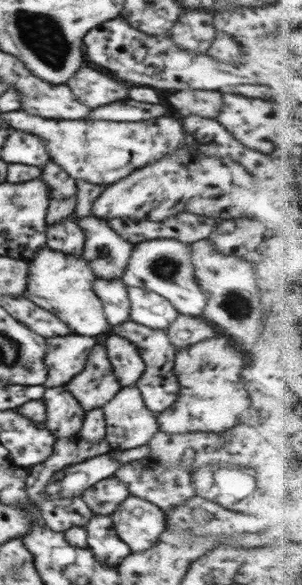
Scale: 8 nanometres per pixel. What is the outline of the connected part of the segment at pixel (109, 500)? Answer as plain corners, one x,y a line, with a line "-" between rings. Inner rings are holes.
112,476
87,488
80,498
86,501
95,515
111,516
118,509
119,504
130,495
126,484

